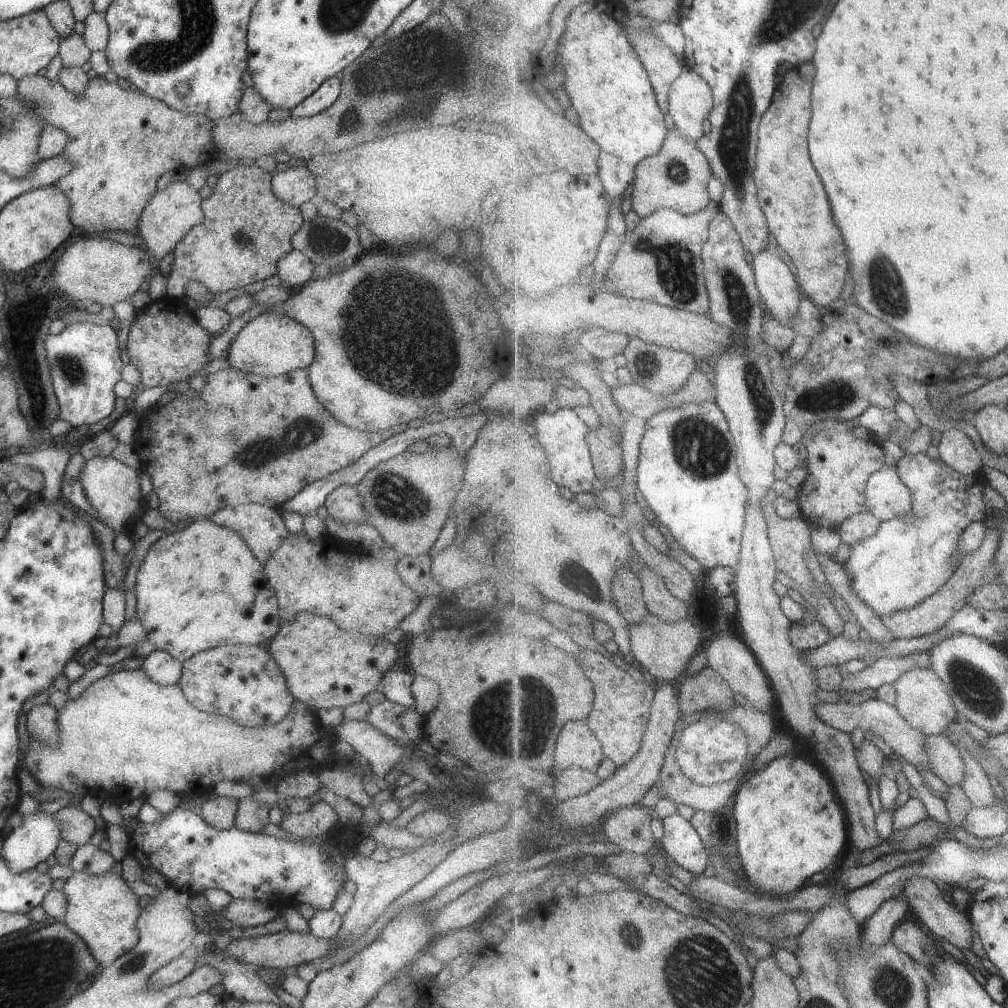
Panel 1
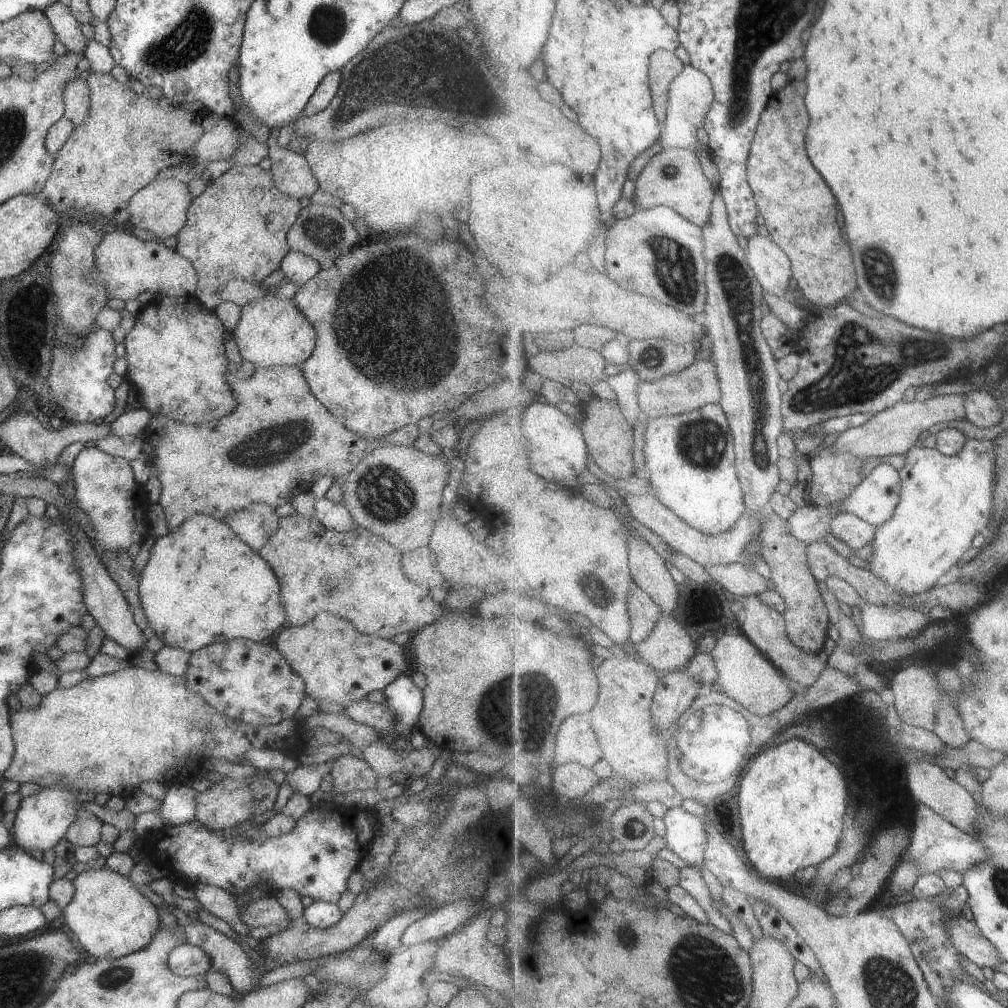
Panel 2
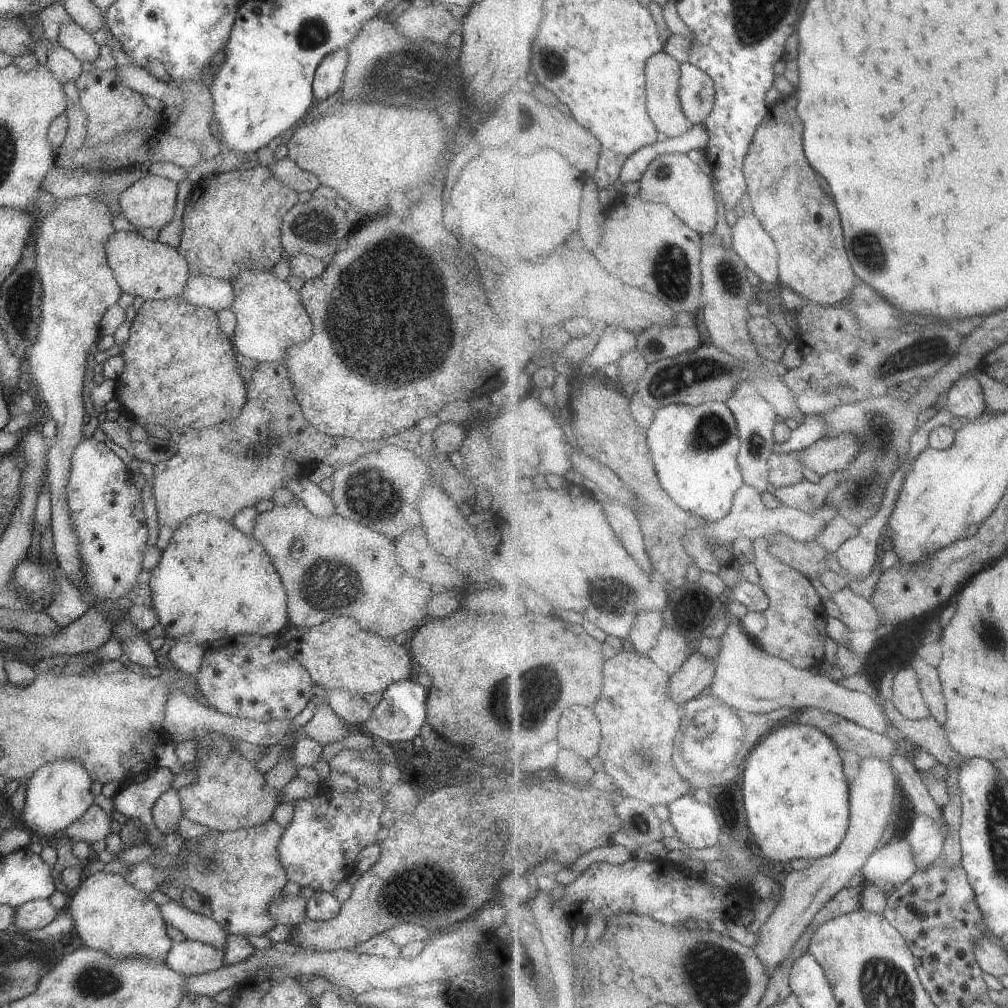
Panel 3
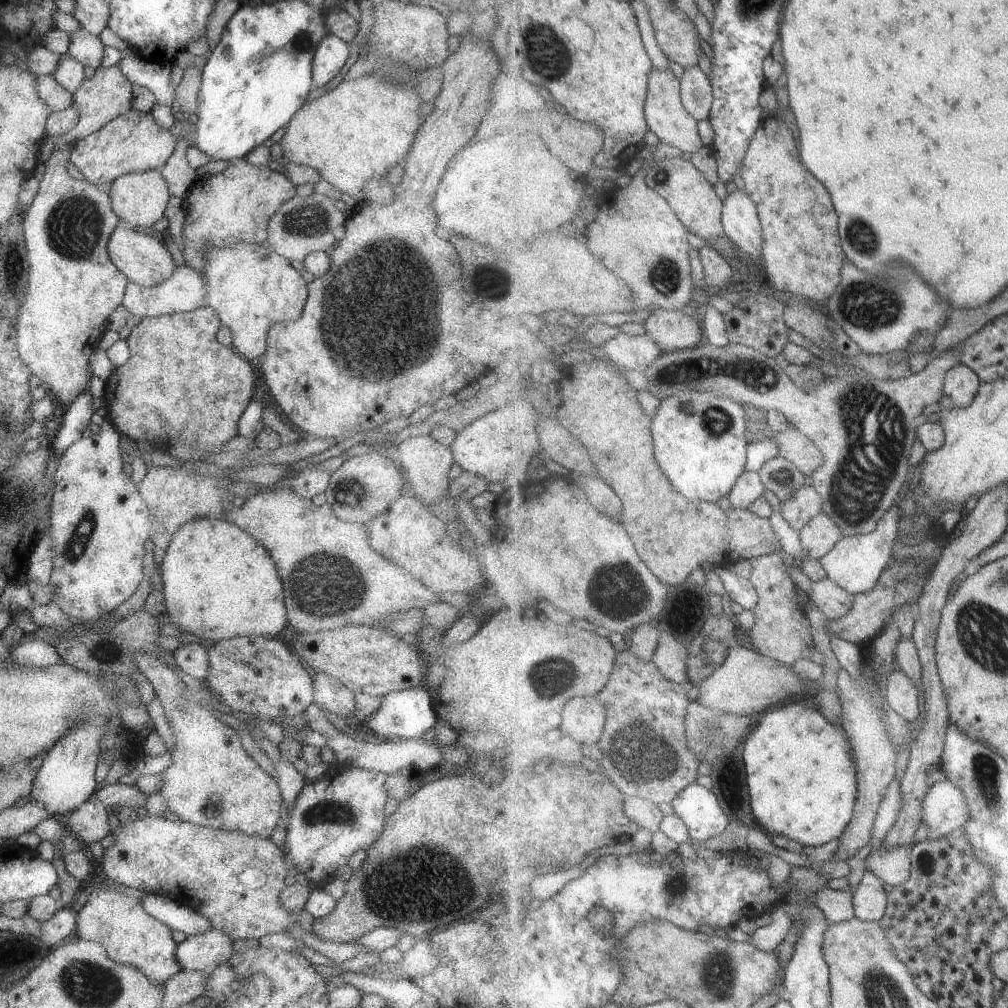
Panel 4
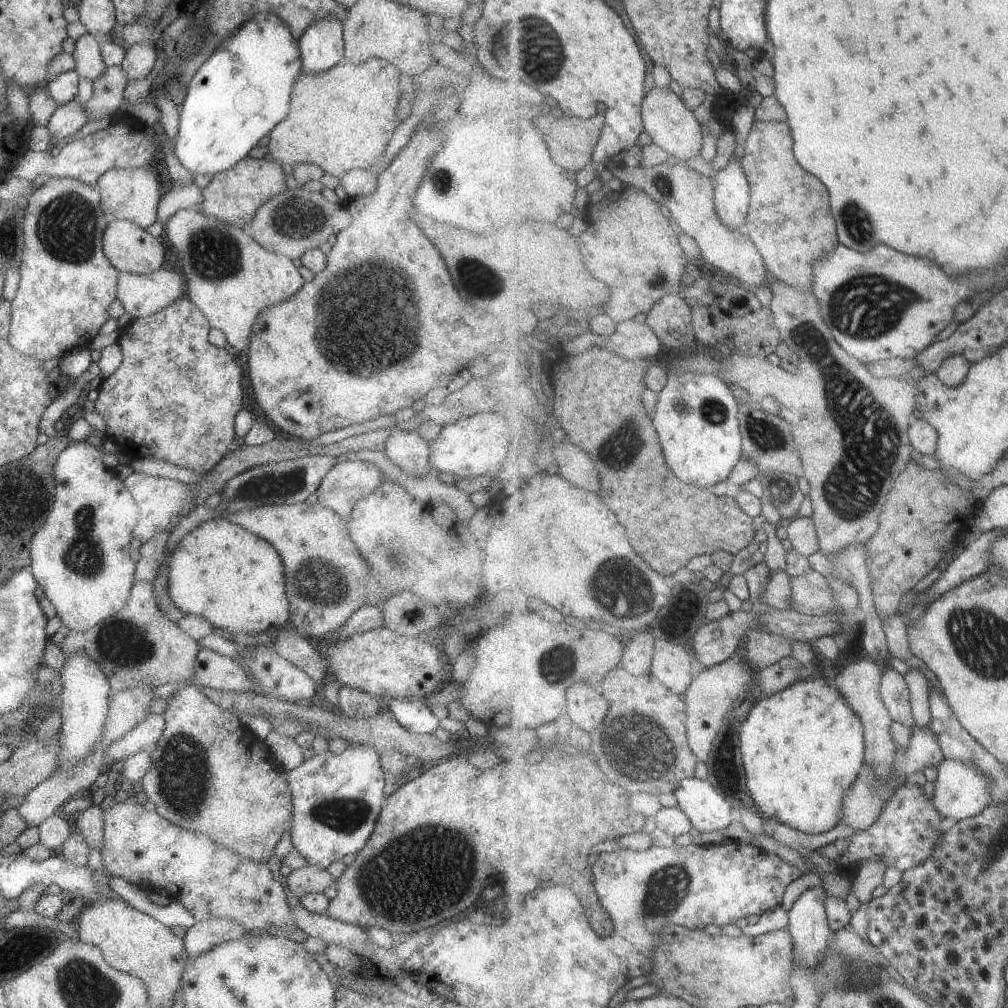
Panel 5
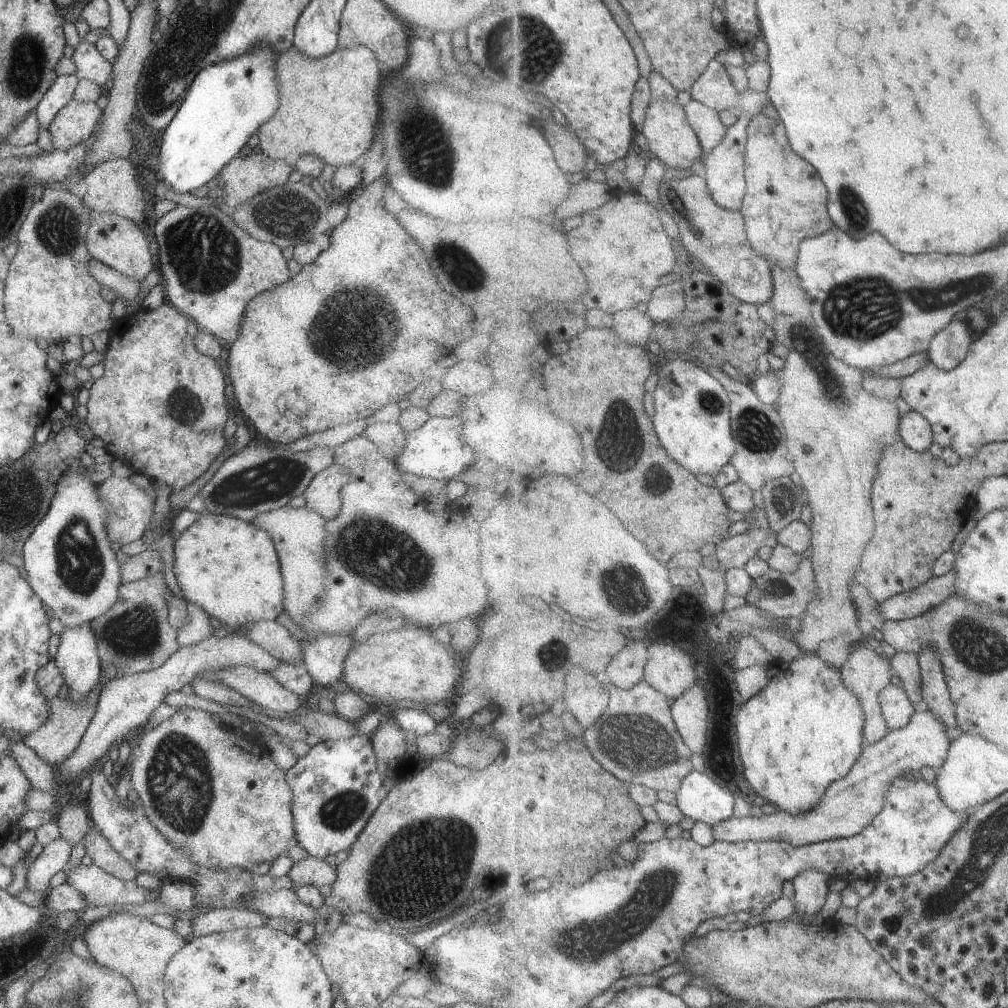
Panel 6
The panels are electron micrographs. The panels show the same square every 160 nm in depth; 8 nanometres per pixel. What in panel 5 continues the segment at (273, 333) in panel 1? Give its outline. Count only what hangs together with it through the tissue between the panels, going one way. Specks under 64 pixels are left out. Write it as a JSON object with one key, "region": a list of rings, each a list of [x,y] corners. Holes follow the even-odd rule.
{"region":[[[191,208],[177,210],[163,225],[163,231],[171,244],[171,255],[176,256],[175,269],[185,280],[184,297],[205,316],[209,328],[221,330],[225,342],[229,342],[229,346],[233,346],[235,350],[247,348],[251,326],[259,310],[283,302],[304,282],[288,257],[268,252],[254,242],[245,229],[225,224],[215,216],[205,216]]]}

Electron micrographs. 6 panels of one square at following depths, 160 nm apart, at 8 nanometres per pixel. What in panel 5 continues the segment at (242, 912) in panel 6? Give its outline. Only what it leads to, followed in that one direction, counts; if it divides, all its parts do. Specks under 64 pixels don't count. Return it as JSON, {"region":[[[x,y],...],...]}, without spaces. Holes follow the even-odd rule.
{"region":[[[199,918],[193,926],[187,928],[182,938],[187,961],[189,958],[193,960],[201,952],[211,950],[215,944],[221,944],[225,940],[237,940],[247,932],[241,924],[233,922],[231,918]]]}

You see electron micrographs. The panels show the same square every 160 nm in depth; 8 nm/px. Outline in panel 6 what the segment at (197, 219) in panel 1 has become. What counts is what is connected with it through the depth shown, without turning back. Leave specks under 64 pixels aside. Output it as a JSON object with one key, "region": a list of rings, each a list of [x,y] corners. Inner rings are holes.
{"region":[[[111,159],[95,165],[83,177],[85,194],[81,198],[83,206],[96,212],[112,213],[121,216],[135,224],[149,219],[150,208],[143,199],[142,189],[139,187],[138,172],[132,159]]]}

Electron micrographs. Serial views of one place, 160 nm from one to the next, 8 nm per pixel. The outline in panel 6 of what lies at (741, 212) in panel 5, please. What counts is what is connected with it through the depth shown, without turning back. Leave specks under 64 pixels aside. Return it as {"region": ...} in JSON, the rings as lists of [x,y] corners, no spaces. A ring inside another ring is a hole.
{"region":[[[745,115],[738,116],[738,121],[728,128],[725,140],[714,148],[713,152],[706,154],[703,160],[704,176],[709,184],[713,199],[719,206],[737,213],[742,210],[745,194],[748,194],[746,183],[746,148],[748,145],[748,127],[751,122]]]}

